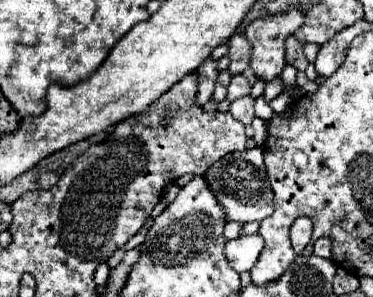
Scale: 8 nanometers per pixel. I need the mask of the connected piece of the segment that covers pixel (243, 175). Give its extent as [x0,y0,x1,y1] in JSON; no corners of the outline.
[203,146,273,222]

